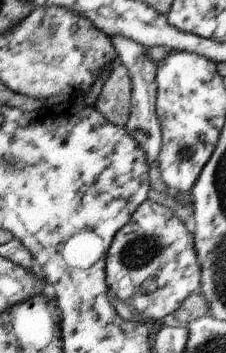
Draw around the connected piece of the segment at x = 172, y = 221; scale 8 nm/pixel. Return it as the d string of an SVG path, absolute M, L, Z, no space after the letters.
M148 198L136 210L132 217L132 224L120 232L116 237L116 244L112 245L112 252L108 252L108 282L110 293L118 300L136 308L138 312L148 314L157 322L167 314L178 310L184 299L199 290L201 283L202 265L195 248L195 237L188 234L184 222L166 205L158 204Z

